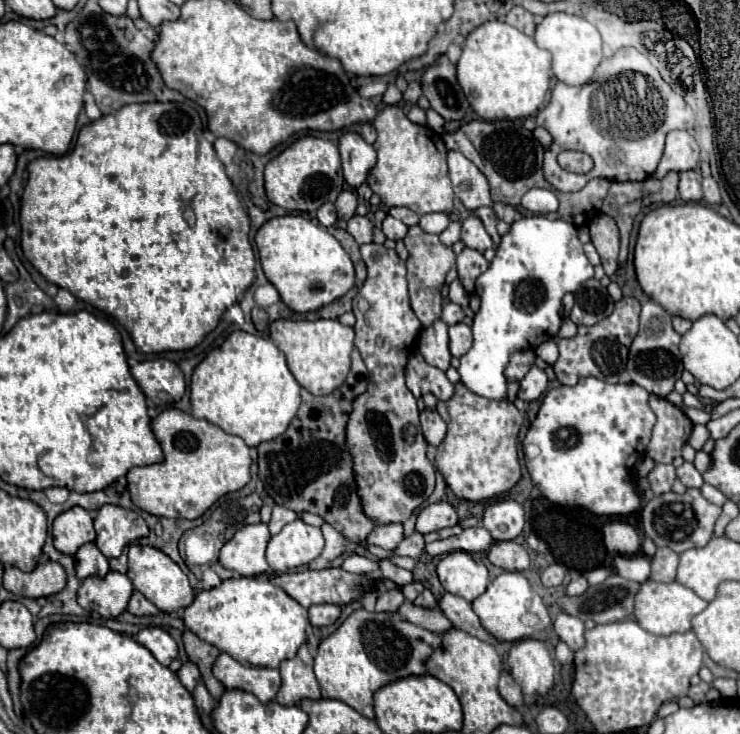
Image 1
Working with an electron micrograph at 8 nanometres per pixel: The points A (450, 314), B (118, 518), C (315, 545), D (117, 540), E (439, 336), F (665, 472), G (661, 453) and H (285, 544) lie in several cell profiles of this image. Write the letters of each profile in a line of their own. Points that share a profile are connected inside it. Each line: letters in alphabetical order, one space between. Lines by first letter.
A
B D
C H
E
F
G

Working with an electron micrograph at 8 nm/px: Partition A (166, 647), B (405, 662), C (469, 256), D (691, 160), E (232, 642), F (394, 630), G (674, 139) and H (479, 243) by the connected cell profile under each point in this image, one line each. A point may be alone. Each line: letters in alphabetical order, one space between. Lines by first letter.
A
B F
C
D G
E
H

